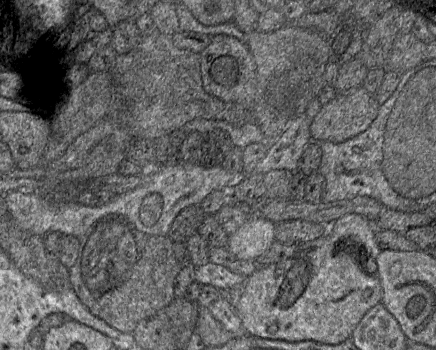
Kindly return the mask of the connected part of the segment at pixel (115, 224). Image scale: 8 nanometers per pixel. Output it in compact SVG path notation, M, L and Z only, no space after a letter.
M109 214L97 220L88 231L79 238L79 252L76 262L69 268L70 285L75 291L80 301L98 318L105 321L109 326L122 333L132 333L137 325L156 314L158 311L169 305L174 299L174 283L176 276L181 270L181 265L177 261L172 250L173 241L166 236L149 235L136 229L136 227L124 216L118 214Z

